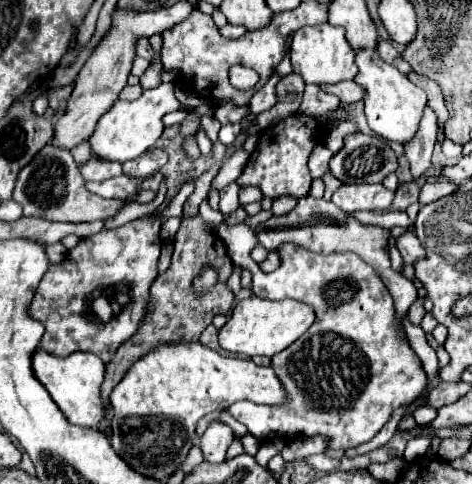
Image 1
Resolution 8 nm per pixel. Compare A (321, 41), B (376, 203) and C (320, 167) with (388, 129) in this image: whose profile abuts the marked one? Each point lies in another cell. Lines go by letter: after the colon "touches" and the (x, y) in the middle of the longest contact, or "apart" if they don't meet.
A: touches (355, 65)
B: apart
C: apart

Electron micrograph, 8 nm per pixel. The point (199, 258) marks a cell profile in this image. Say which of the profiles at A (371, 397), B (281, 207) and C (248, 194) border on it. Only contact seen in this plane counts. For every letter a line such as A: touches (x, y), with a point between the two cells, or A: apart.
A: touches (223, 245)
B: apart
C: apart

